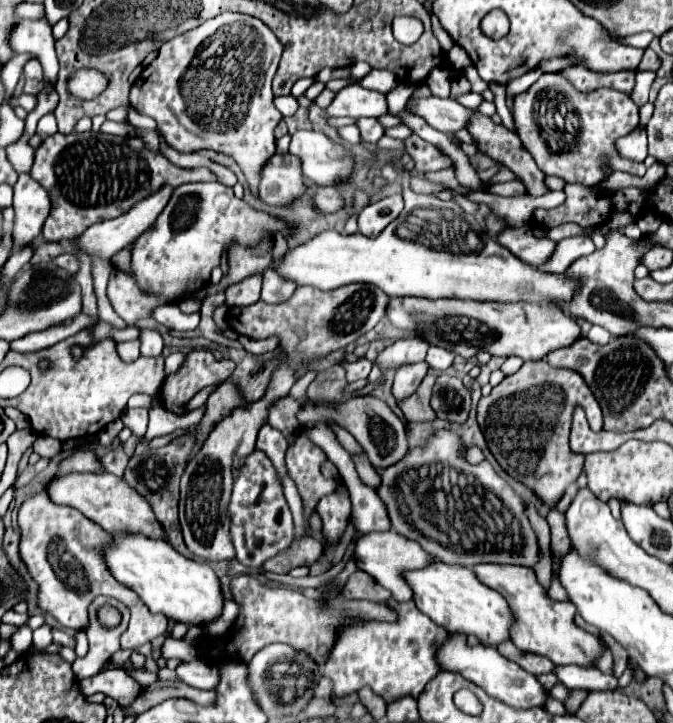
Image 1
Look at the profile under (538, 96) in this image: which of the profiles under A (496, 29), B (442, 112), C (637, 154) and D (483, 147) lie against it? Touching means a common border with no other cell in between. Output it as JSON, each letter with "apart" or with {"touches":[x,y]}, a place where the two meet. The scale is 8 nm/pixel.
{"A":"apart","B":"apart","C":{"touches":[622,155]},"D":{"touches":[529,153]}}

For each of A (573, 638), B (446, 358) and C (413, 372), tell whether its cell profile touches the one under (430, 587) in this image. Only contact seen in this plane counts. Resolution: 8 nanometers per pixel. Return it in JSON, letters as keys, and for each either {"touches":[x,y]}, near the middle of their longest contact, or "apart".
{"A":{"touches":[502,598]},"B":"apart","C":"apart"}

